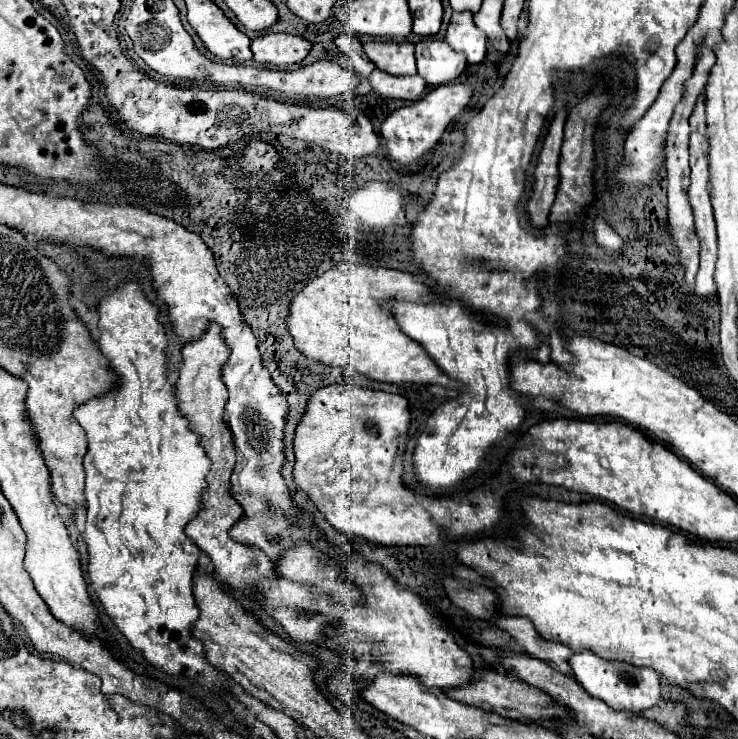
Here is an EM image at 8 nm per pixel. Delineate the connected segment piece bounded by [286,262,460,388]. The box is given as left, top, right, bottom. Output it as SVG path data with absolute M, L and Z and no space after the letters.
M342 262L338 268L330 268L310 280L290 300L286 326L296 350L320 364L356 370L358 374L378 382L416 382L460 388L460 382L446 378L420 344L400 332L392 314L386 310L390 298L428 302L434 294L408 272Z

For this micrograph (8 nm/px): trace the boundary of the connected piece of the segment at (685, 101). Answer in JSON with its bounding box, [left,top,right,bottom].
[666,48,716,294]

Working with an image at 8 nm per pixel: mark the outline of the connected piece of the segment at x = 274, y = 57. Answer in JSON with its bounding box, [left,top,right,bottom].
[252,34,312,66]

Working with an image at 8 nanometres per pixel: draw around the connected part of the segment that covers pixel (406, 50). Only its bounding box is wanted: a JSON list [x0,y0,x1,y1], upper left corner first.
[364,42,416,76]

